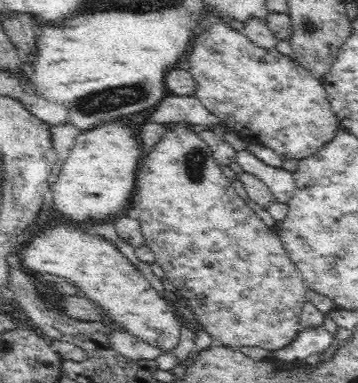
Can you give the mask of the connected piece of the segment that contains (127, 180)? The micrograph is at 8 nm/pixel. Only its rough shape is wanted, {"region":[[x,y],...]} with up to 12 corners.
{"region":[[121,123],[79,135],[55,205],[71,223],[123,215],[141,143]]}

